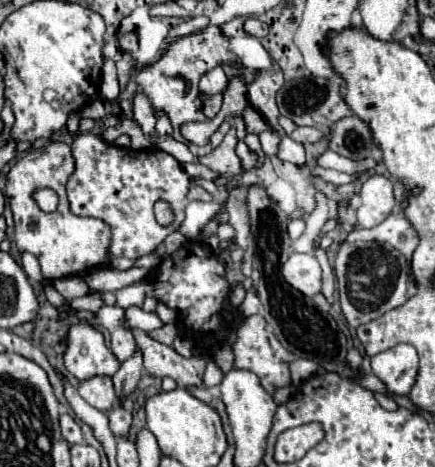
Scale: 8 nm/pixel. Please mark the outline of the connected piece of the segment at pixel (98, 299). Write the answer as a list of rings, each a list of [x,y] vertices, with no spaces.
[[[94,292],[94,294],[90,294],[90,296],[74,298],[74,300],[70,302],[70,306],[76,308],[76,310],[100,310],[100,308],[104,306],[104,302],[102,302],[102,294],[100,294],[100,292]]]

